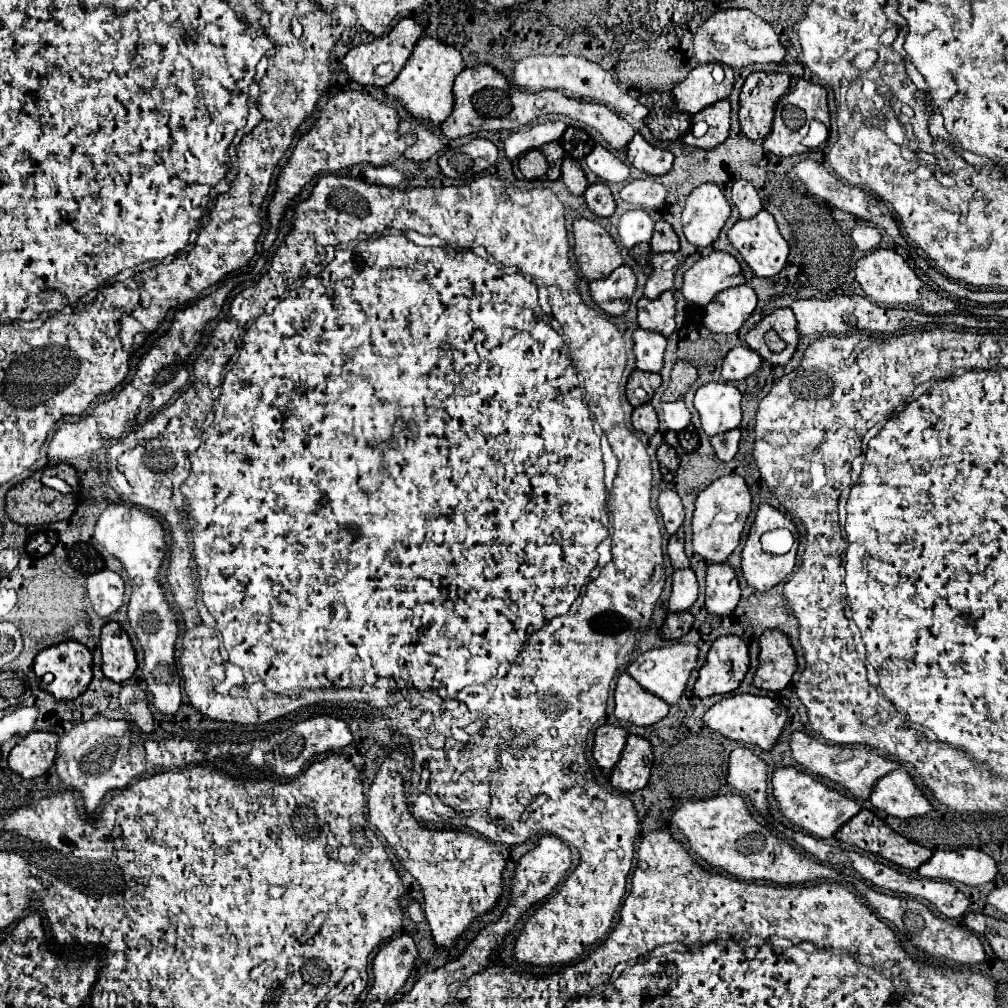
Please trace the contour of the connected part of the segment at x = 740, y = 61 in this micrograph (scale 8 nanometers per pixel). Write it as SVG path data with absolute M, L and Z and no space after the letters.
M734 9L716 12L700 25L694 36L694 56L700 64L720 62L732 68L742 68L742 66L756 64L756 62L780 64L784 62L786 50L780 44L778 34L772 30L768 22L752 14L750 10Z

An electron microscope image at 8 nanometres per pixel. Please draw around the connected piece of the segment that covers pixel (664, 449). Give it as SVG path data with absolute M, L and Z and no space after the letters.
M662 444L658 448L656 456L658 456L658 462L660 462L660 474L662 474L662 478L666 482L670 482L674 478L676 470L678 470L678 464L680 464L680 458L678 458L676 450L672 446L668 446L668 444Z

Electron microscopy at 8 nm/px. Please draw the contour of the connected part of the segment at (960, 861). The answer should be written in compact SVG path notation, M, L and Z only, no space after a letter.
M966 848L956 852L934 852L934 856L926 864L922 864L918 872L924 878L980 886L994 880L998 866L994 858L990 858L982 850Z

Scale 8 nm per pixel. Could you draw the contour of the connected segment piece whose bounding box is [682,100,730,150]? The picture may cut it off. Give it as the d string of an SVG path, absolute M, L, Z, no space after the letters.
M720 100L718 104L712 104L708 108L704 108L694 118L708 122L710 130L702 138L684 136L682 140L688 146L696 146L696 148L702 148L702 150L712 150L728 138L728 134L730 134L730 104L728 104L728 100Z

